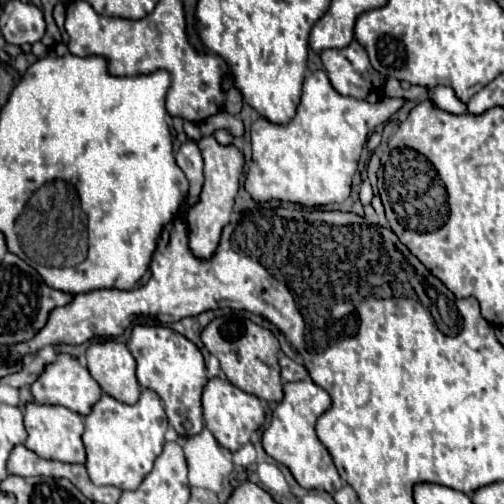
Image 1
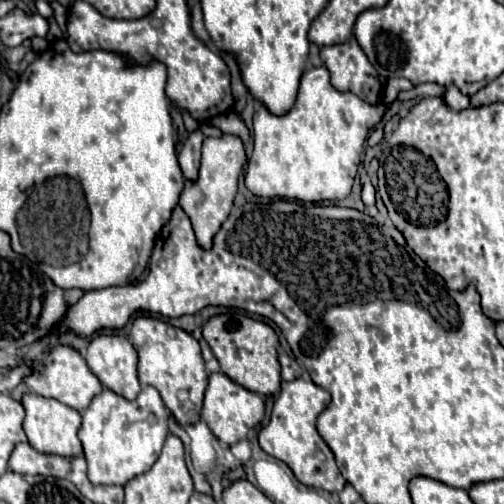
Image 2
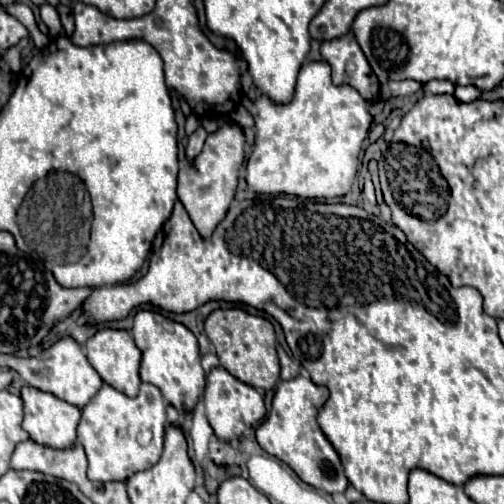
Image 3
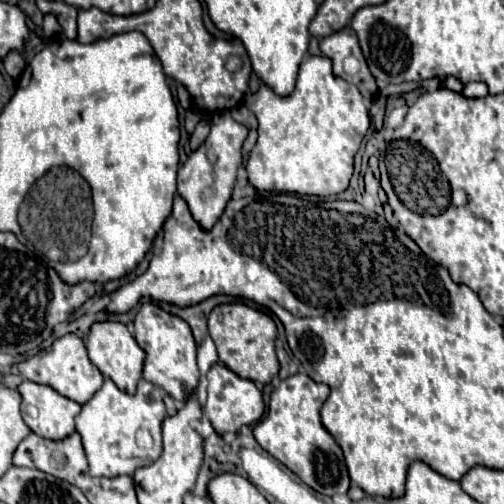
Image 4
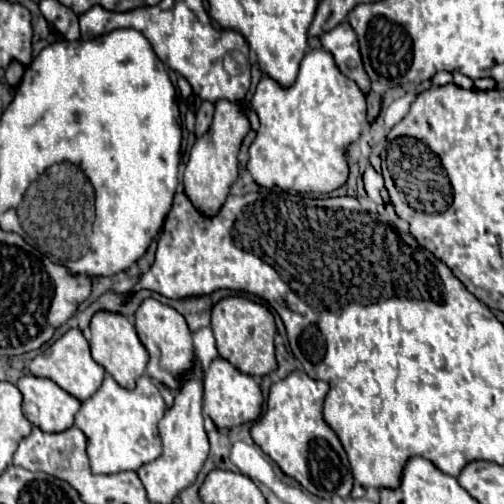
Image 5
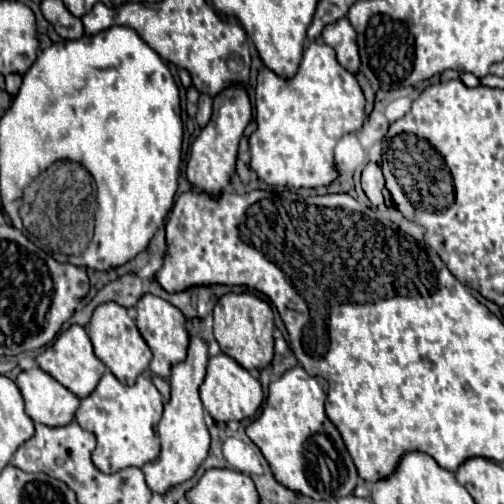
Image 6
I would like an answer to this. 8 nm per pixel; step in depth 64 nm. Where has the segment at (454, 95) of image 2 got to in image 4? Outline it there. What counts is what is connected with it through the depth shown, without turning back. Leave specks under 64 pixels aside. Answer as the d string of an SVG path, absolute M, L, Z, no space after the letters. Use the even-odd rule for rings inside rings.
M468 82L466 88L462 90L462 94L464 94L464 96L472 96L472 98L476 98L476 96L486 96L486 94L488 94L488 86L486 86L484 82Z

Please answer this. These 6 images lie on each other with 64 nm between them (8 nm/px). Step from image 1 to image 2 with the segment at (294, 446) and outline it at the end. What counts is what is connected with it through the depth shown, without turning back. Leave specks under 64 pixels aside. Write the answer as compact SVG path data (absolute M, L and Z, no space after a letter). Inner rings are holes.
M296 378L292 382L282 382L280 394L276 396L270 414L270 422L258 432L258 442L266 454L286 462L302 484L326 492L342 492L346 480L340 474L332 450L316 430L316 418L326 408L328 402L330 402L330 394L310 380Z

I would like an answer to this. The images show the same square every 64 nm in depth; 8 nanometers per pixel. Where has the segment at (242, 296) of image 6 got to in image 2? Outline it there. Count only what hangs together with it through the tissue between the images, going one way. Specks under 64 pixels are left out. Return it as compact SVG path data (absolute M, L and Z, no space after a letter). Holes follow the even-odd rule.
M216 314L212 316L202 330L206 342L210 344L214 356L220 362L220 368L226 376L230 376L240 386L264 394L276 396L280 390L280 364L278 364L278 336L276 332L260 320L252 320L244 314Z

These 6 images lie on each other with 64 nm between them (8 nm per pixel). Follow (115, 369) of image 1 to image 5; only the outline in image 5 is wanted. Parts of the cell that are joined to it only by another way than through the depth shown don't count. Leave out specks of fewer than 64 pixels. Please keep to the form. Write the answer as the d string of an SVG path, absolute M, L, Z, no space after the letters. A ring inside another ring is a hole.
M98 310L92 316L90 322L90 350L92 350L92 358L104 366L104 370L114 376L114 380L124 386L124 388L134 388L136 380L146 372L146 364L148 364L148 350L144 348L144 344L140 342L134 324L122 316L120 312L108 312L108 310Z

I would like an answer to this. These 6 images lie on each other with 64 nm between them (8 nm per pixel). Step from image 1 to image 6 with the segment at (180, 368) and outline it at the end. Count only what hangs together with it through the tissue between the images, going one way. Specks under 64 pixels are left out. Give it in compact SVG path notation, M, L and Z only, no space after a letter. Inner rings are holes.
M144 294L138 304L136 304L138 316L136 316L136 324L138 330L142 334L142 338L146 340L146 344L152 350L152 362L150 362L150 370L162 378L170 376L170 368L174 364L178 364L180 360L186 358L186 348L188 348L188 326L186 326L186 318L184 314L172 306L170 302L154 296L154 294Z

